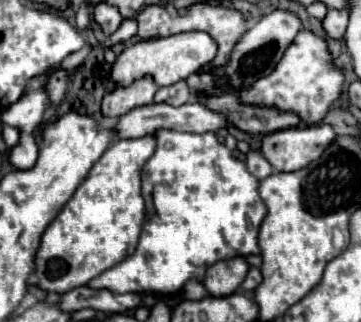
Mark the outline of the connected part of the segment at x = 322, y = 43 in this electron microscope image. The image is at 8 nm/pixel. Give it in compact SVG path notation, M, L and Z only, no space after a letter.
M301 30L267 78L259 78L253 84L237 90L229 86L227 76L221 76L219 82L221 90L233 92L241 104L251 104L259 108L277 108L279 112L295 112L299 120L311 126L319 124L325 118L331 104L341 96L345 86L345 74L333 64L327 38L317 36L311 30Z

